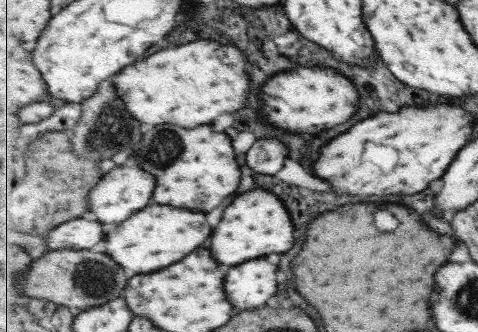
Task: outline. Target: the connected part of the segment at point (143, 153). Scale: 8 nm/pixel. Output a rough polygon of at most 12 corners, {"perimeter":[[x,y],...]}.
{"perimeter":[[146,130],[129,163],[159,204],[211,212],[241,188],[233,138]]}

